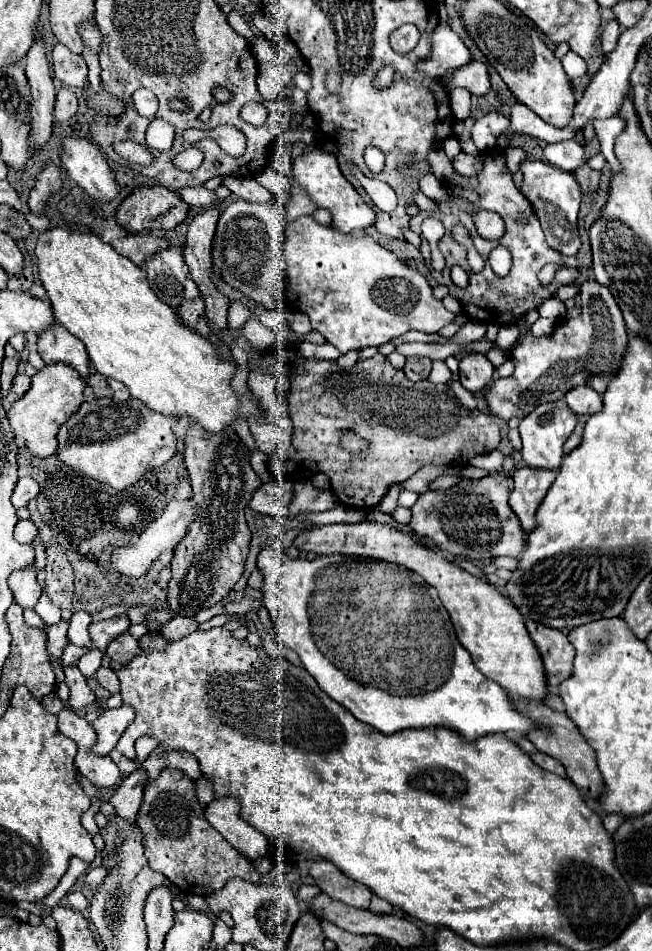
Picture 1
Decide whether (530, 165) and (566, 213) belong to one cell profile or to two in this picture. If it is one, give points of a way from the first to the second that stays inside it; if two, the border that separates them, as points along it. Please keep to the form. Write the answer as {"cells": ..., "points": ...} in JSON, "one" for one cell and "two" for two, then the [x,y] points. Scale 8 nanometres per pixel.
{"cells":"one","points":[[555,173]]}

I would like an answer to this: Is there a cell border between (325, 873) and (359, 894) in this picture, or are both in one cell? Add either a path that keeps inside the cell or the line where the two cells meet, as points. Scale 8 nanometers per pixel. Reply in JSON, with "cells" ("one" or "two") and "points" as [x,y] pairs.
{"cells":"one","points":[[358,893]]}

